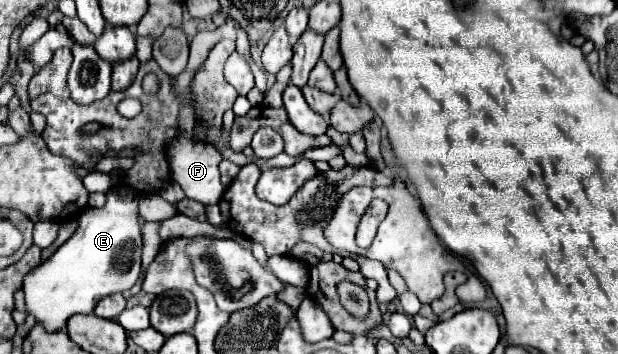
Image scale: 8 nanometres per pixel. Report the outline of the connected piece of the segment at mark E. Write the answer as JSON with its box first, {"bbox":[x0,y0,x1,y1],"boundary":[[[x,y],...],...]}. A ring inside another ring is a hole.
{"bbox":[23,188,141,332],"boundary":[[[125,188],[121,192],[107,192],[107,204],[103,208],[93,208],[79,216],[77,232],[57,248],[57,252],[35,266],[23,278],[25,292],[25,308],[27,314],[35,318],[37,324],[45,328],[45,332],[57,332],[67,326],[67,320],[75,314],[91,314],[95,304],[115,292],[127,292],[139,280],[141,272],[141,220],[139,220],[139,196]]]}

